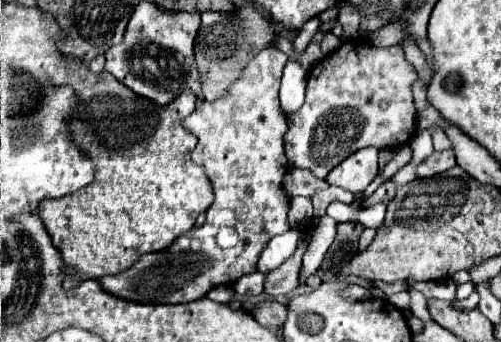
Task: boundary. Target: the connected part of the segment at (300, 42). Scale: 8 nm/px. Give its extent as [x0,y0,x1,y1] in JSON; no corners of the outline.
[294,18,320,54]

